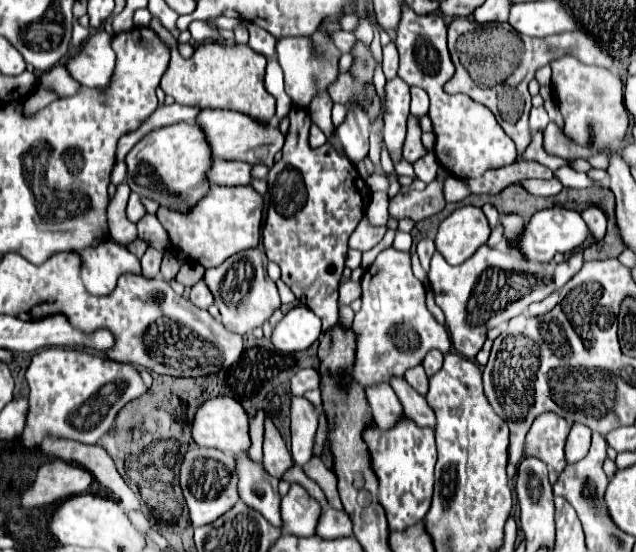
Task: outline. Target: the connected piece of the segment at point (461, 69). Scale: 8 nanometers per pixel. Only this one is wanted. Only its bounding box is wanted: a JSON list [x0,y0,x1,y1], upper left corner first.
[446,17,614,153]

